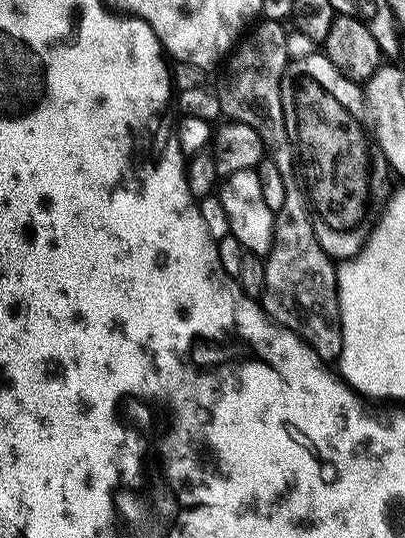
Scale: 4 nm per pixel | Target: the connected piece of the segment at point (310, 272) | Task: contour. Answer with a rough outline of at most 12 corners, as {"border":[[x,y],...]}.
{"border":[[282,22],[242,36],[219,88],[287,187],[259,304],[322,361],[340,358],[337,265],[295,172]]}

